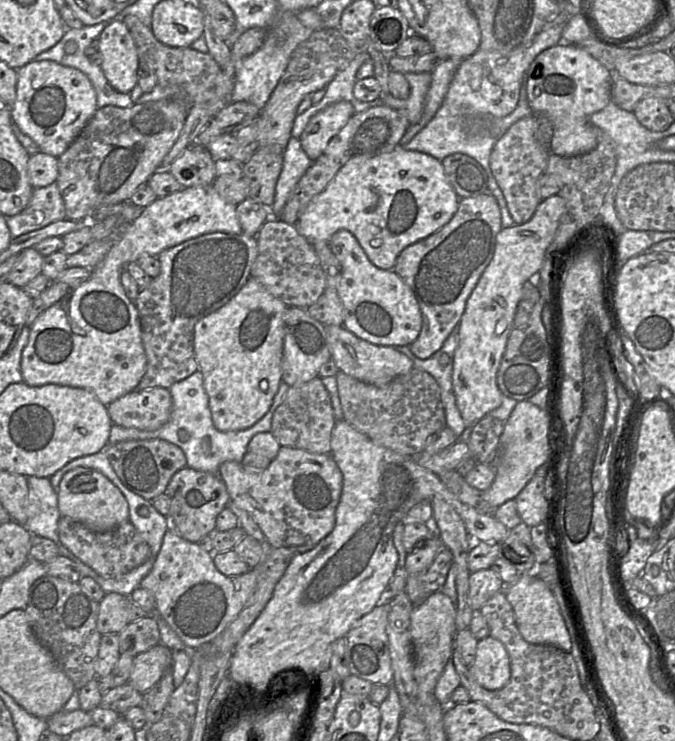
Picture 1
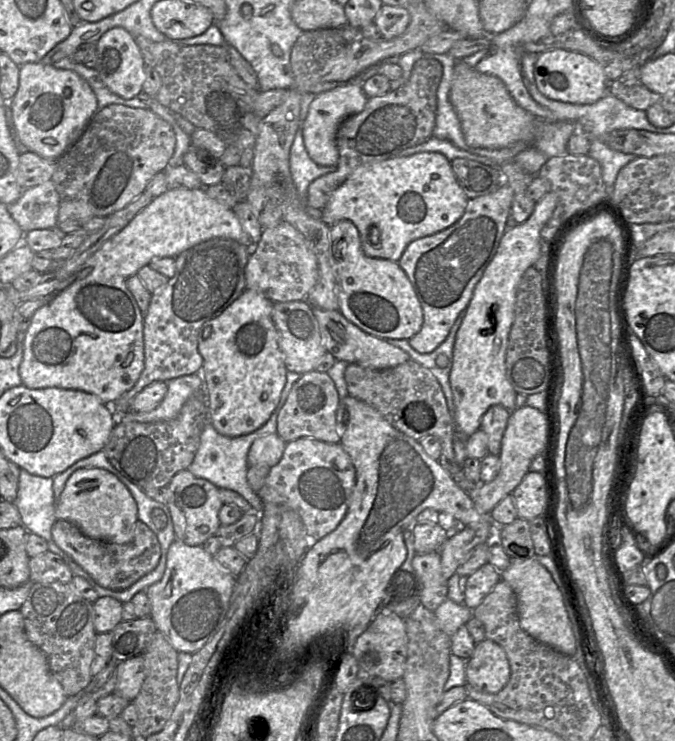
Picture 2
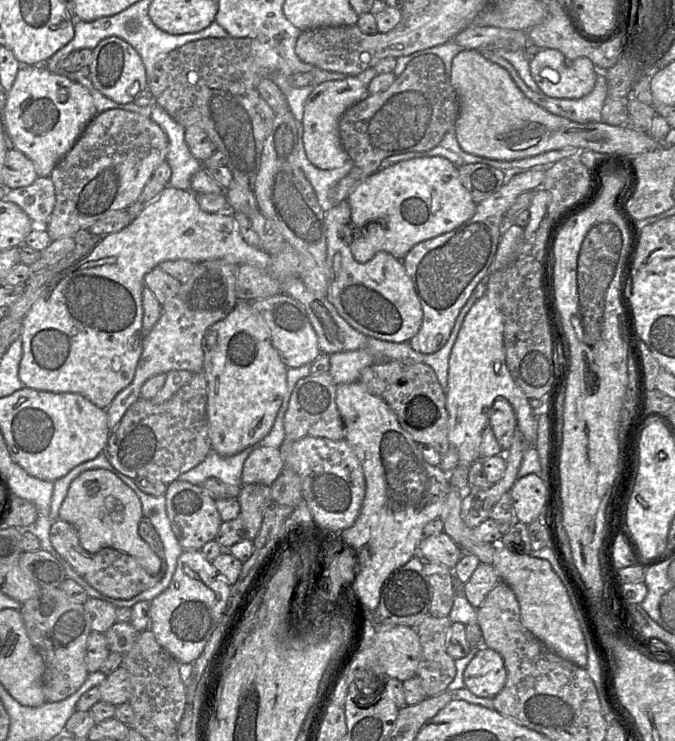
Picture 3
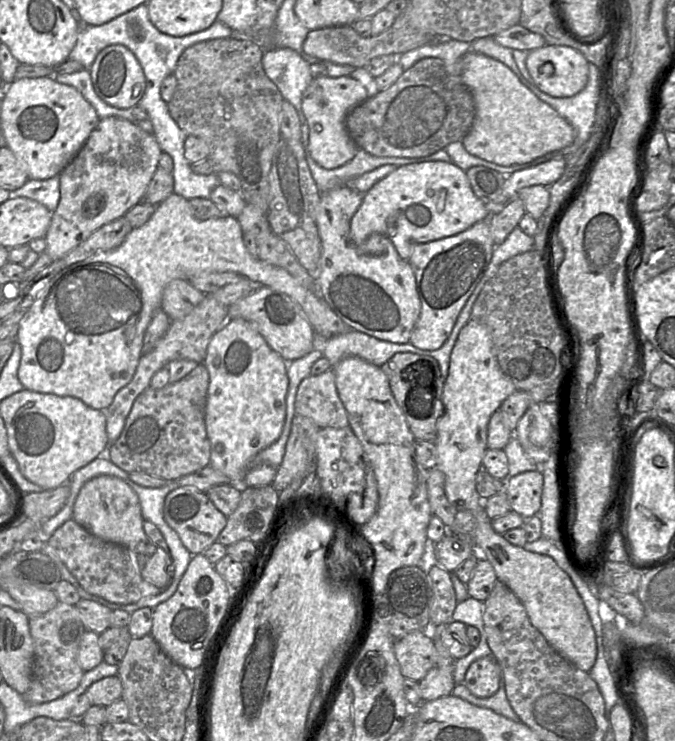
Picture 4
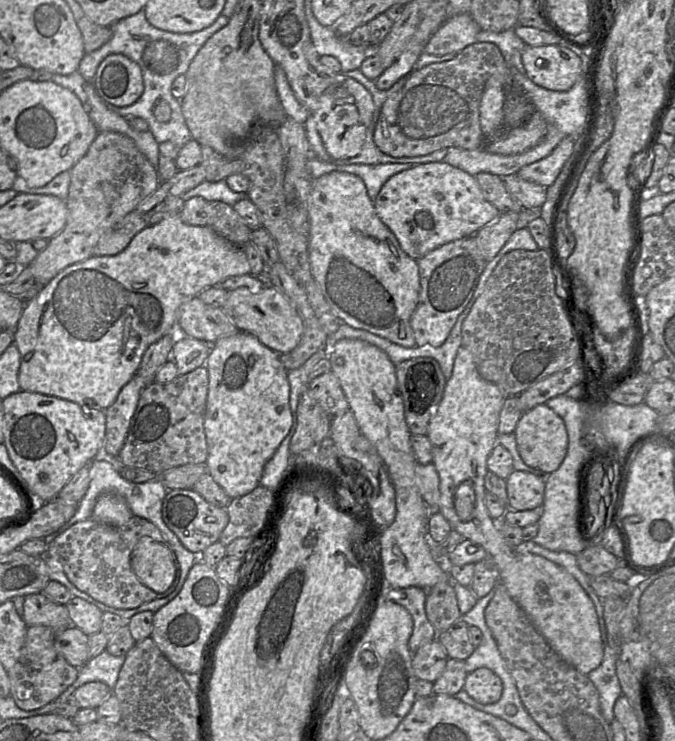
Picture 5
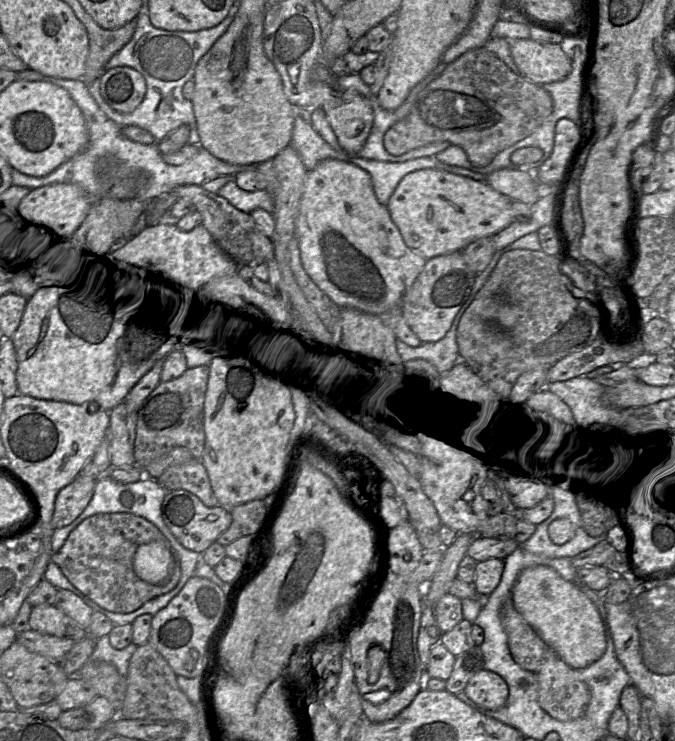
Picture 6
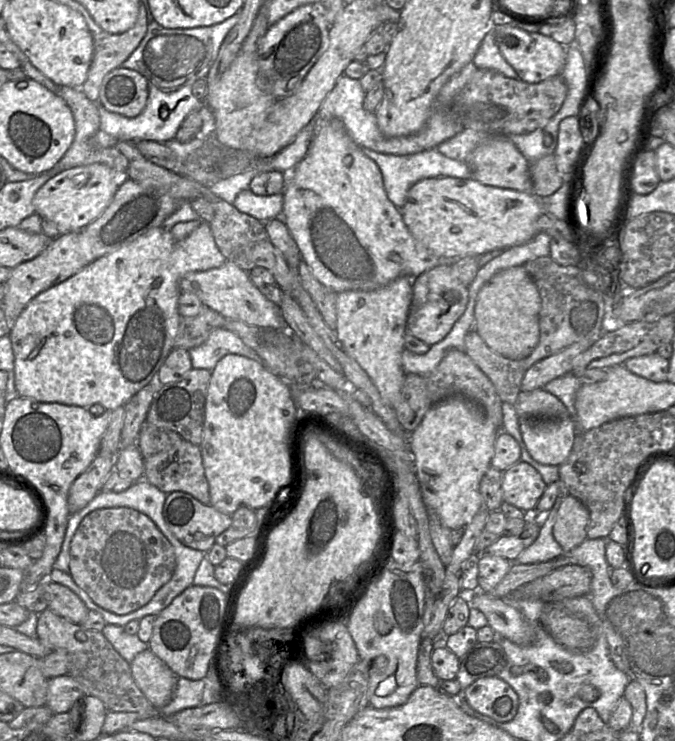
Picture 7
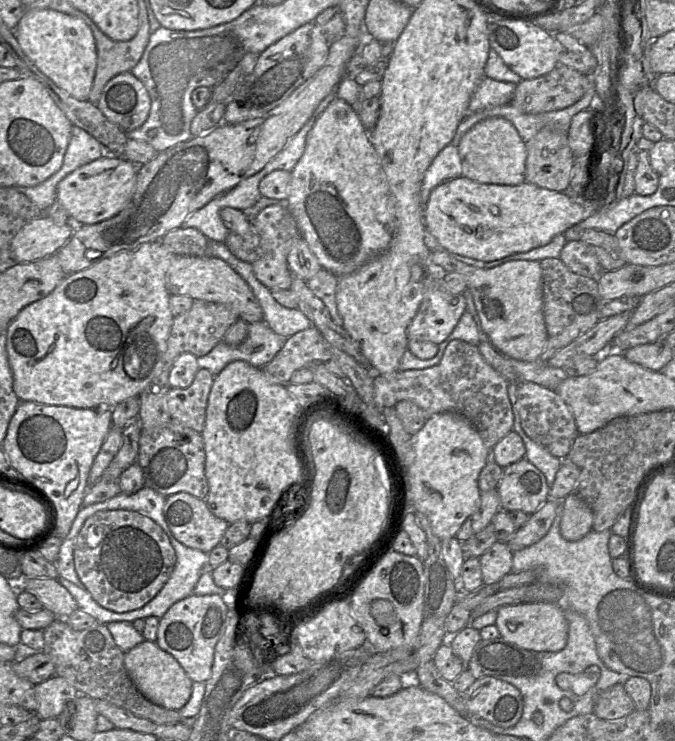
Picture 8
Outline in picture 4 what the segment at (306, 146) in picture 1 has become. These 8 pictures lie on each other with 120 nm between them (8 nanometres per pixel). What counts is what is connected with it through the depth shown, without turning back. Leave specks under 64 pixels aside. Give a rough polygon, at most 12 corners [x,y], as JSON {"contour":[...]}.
{"contour":[[350,76],[313,78],[301,107],[308,150],[325,169],[358,147],[345,120],[368,99]]}

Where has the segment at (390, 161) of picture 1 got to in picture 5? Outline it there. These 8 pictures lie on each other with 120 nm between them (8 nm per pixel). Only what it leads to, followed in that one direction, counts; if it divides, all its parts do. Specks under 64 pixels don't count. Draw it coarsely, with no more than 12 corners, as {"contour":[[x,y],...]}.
{"contour":[[444,162],[393,175],[373,202],[415,260],[501,214]]}

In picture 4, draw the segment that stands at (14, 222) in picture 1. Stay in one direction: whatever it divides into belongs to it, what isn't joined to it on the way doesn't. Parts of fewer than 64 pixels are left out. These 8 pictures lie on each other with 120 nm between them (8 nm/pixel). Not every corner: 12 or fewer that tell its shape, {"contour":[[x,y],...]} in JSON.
{"contour":[[59,177],[29,179],[11,197],[35,200],[53,213]]}

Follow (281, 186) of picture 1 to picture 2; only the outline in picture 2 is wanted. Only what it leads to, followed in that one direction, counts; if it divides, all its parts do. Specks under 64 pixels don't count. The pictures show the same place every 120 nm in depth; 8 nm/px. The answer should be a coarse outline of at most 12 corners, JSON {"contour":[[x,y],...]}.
{"contour":[[300,122],[290,148],[289,167],[306,201],[310,183],[336,167],[318,165],[304,145]]}

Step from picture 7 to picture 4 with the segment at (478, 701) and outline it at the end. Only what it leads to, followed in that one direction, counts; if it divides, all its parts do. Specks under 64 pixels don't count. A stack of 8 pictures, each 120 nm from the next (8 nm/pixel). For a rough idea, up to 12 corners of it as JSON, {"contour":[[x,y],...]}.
{"contour":[[494,656],[471,663],[463,684],[478,698],[500,688]]}

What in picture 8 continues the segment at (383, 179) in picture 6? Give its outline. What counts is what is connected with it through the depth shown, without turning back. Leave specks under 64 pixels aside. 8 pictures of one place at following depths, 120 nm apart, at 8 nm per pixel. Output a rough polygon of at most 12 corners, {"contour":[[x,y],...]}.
{"contour":[[448,144],[424,174],[423,206],[436,186],[462,176],[458,146]]}

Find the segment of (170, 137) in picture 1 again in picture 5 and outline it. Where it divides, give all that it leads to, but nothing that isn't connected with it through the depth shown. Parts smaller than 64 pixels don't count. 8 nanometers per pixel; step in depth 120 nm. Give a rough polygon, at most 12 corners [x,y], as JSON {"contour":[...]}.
{"contour":[[98,132],[69,171],[65,227],[26,266],[46,285],[160,185]]}

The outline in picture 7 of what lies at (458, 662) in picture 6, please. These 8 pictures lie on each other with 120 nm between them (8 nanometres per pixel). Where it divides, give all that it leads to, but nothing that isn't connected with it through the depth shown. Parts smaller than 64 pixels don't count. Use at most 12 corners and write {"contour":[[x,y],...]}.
{"contour":[[498,637],[477,642],[459,658],[456,680],[465,690],[497,676],[507,658]]}

